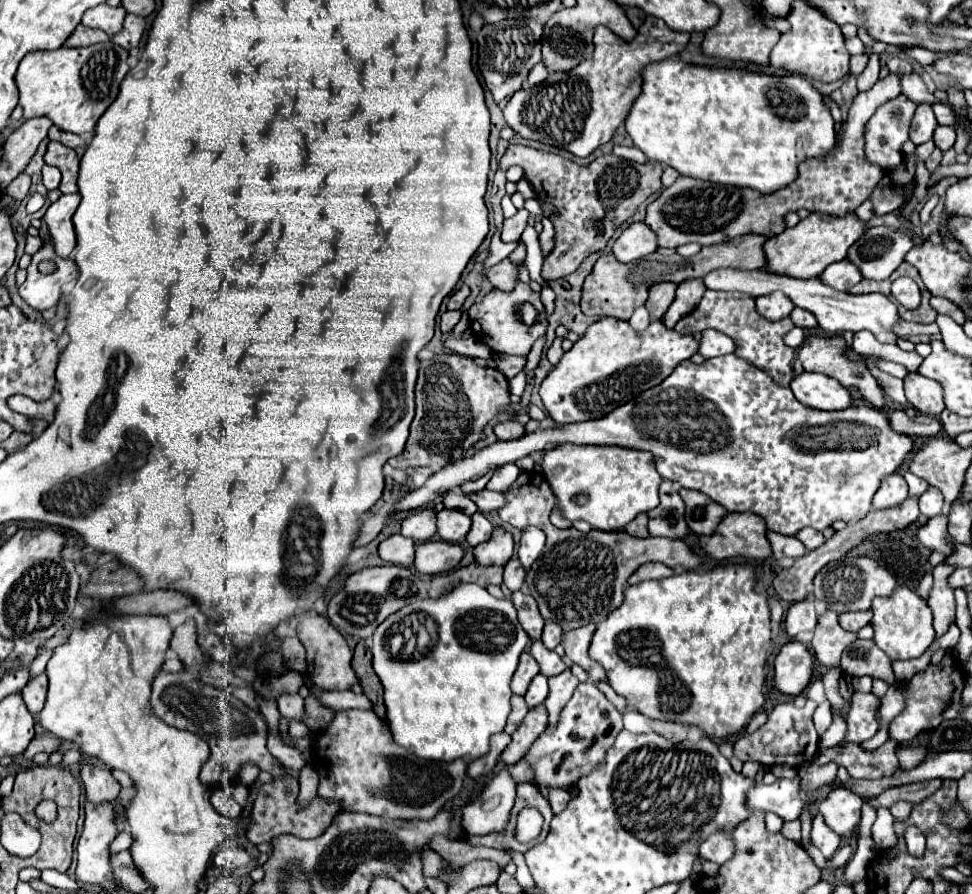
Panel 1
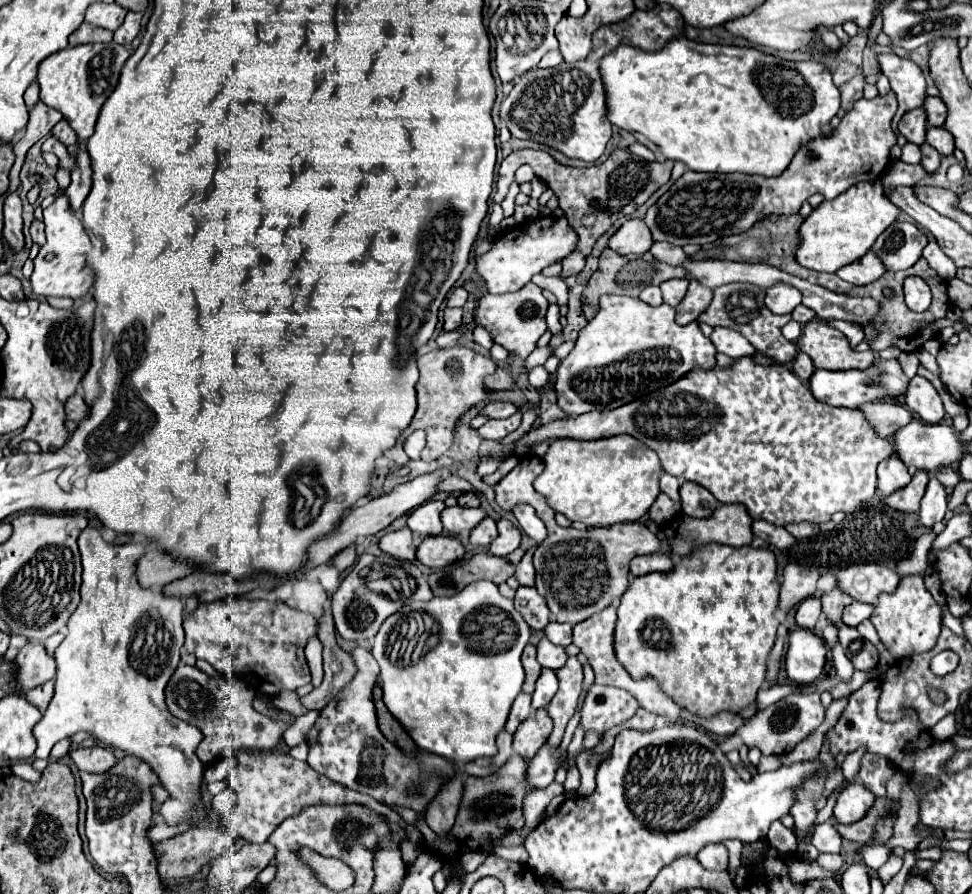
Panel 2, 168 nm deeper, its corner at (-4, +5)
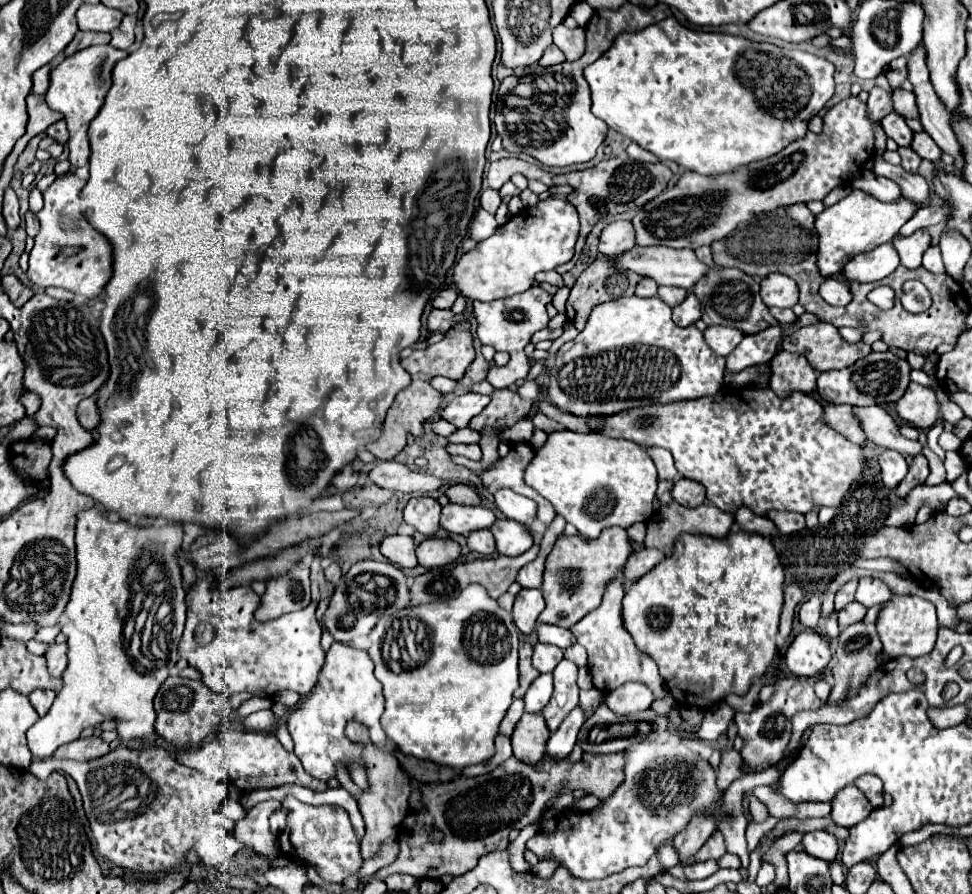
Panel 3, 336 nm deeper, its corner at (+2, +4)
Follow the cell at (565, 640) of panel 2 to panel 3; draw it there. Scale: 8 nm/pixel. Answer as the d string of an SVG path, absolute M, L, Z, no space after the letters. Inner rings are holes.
M537 625L537 635L541 643L549 643L549 645L557 645L561 649L567 649L575 643L575 635L569 629L557 627L557 625Z

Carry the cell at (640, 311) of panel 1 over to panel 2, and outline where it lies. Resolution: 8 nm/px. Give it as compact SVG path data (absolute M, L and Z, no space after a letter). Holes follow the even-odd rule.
M647 286L641 294L639 294L639 298L643 300L643 302L647 302L649 306L659 306L663 300L661 300L661 290L657 288L657 286Z

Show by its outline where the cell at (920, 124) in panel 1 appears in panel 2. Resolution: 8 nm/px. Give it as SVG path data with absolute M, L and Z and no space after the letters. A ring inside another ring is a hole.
M923 108L905 112L899 122L899 132L907 138L907 142L923 144L927 136L927 112Z

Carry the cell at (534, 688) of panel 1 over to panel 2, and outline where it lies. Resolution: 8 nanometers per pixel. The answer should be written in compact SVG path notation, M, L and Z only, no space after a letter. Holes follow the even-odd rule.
M543 668L533 692L533 708L545 708L557 692L557 676L553 670Z

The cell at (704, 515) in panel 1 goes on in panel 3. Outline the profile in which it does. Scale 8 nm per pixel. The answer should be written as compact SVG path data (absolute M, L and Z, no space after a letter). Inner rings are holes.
M679 479L671 491L673 499L685 507L699 507L705 503L705 487L691 479Z

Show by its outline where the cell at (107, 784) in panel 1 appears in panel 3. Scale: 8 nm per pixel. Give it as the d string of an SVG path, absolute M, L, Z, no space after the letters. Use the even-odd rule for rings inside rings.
M85 737L67 743L65 747L59 747L55 751L55 759L75 759L75 761L91 761L97 757L103 757L109 753L109 743L105 743L101 737Z

